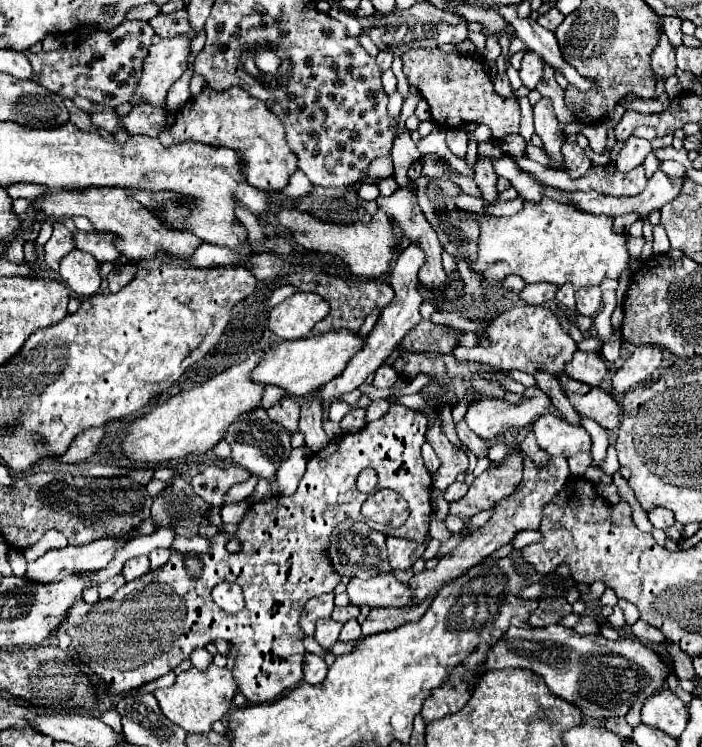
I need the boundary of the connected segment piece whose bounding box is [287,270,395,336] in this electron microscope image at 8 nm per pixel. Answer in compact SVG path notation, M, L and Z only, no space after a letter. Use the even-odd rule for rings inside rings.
M305 270L305 272L301 272L299 276L289 276L287 278L287 284L291 284L289 280L295 280L295 286L299 288L299 290L307 290L307 292L315 292L315 294L319 294L329 306L331 306L331 312L329 312L329 316L321 322L321 324L317 324L317 328L313 328L313 336L315 334L325 334L325 332L329 332L329 330L339 330L339 328L349 328L349 330L353 330L353 332L357 332L361 326L363 326L363 322L365 322L365 318L373 312L373 310L383 310L383 308L387 308L389 304L391 304L391 300L393 300L393 296L395 296L395 292L393 292L393 288L385 282L385 280L361 280L361 278L355 278L353 282L351 282L351 286L345 282L345 280L341 280L341 278L335 278L335 276L327 276L325 272L315 272L315 270Z

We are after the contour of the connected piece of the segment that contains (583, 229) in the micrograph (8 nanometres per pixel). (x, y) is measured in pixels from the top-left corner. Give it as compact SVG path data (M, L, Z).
M541 200L541 202L525 202L523 210L519 210L517 214L513 216L505 216L505 218L495 218L495 216L481 216L481 234L479 234L479 258L471 264L471 268L475 272L481 272L483 278L487 282L495 282L495 280L503 280L505 276L509 274L519 274L527 284L531 282L553 282L557 286L563 286L565 282L573 284L575 290L579 290L579 286L599 286L603 278L619 278L631 264L631 254L627 250L627 236L625 234L617 234L615 228L613 228L613 218L611 216L595 216L595 214L587 214L583 210L577 210L569 204L561 204L561 202L555 202L555 200Z

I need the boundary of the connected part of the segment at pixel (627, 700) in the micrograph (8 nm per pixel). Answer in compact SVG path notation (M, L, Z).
M553 624L547 628L509 628L505 636L495 646L481 644L473 656L469 656L463 668L451 672L447 684L437 688L433 696L429 696L421 708L421 716L427 722L443 718L447 714L459 712L471 692L467 690L467 682L473 674L489 668L529 668L545 678L549 690L575 704L583 716L593 716L595 720L605 720L609 716L625 716L627 710L635 702L643 702L647 696L657 692L667 676L667 666L661 658L647 648L637 638L621 638L619 642L611 642L601 634L581 636L573 628L565 628L561 624Z

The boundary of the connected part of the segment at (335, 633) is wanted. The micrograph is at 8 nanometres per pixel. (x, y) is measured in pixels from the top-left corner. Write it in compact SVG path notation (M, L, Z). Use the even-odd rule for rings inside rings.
M321 618L321 620L317 620L317 630L315 630L315 636L313 638L323 648L329 648L329 646L333 646L337 642L341 628L343 628L341 622L335 622L331 618Z

